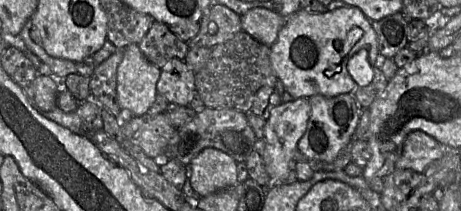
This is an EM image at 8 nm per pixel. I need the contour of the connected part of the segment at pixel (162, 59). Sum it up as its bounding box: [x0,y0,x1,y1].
[138,21,189,68]

